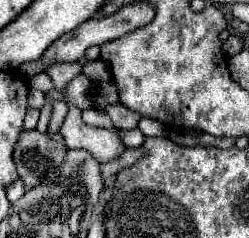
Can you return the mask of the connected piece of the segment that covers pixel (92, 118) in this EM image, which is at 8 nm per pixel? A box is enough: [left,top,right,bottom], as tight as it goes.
[83,108,113,128]

